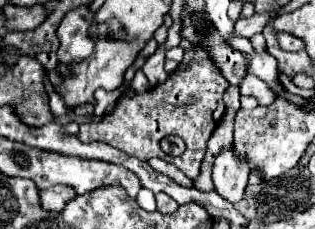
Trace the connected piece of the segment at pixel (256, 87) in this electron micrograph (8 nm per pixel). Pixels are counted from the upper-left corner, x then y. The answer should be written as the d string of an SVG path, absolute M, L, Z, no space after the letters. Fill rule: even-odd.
M246 73L246 77L244 77L242 83L240 83L240 89L242 89L242 95L252 95L252 97L256 97L260 105L270 105L270 103L274 103L274 99L276 99L276 95L272 93L272 89L270 89L262 79L258 79L258 77L252 75L252 73Z

